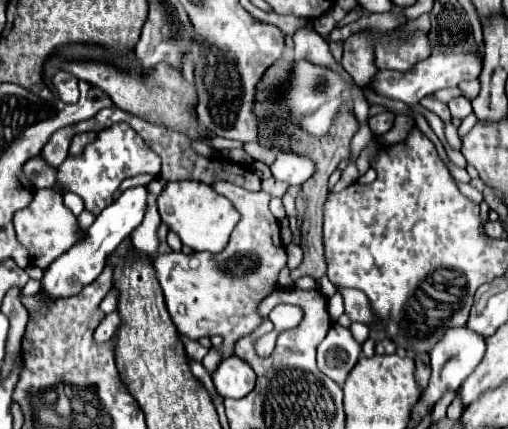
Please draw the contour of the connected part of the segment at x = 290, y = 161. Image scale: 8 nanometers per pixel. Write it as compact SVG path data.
M278 151L278 157L272 165L272 175L288 185L302 185L312 177L312 173L314 173L314 163L308 157L296 153Z

